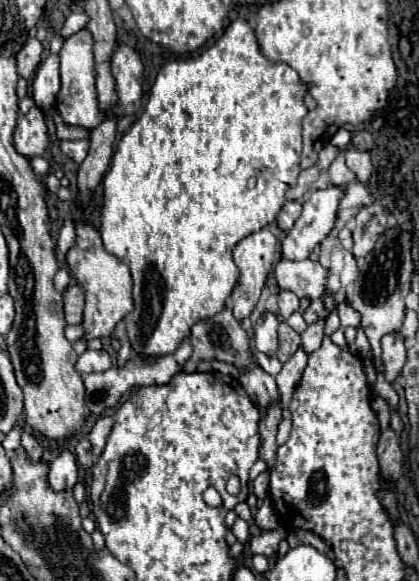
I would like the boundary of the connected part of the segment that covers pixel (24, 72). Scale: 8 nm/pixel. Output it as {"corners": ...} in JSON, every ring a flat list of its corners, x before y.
{"corners":[[30,38,24,48,18,52,16,56,16,64,18,64,18,74,26,80,30,80,40,64,40,58,42,58,42,52,44,52,44,46,38,38]]}

